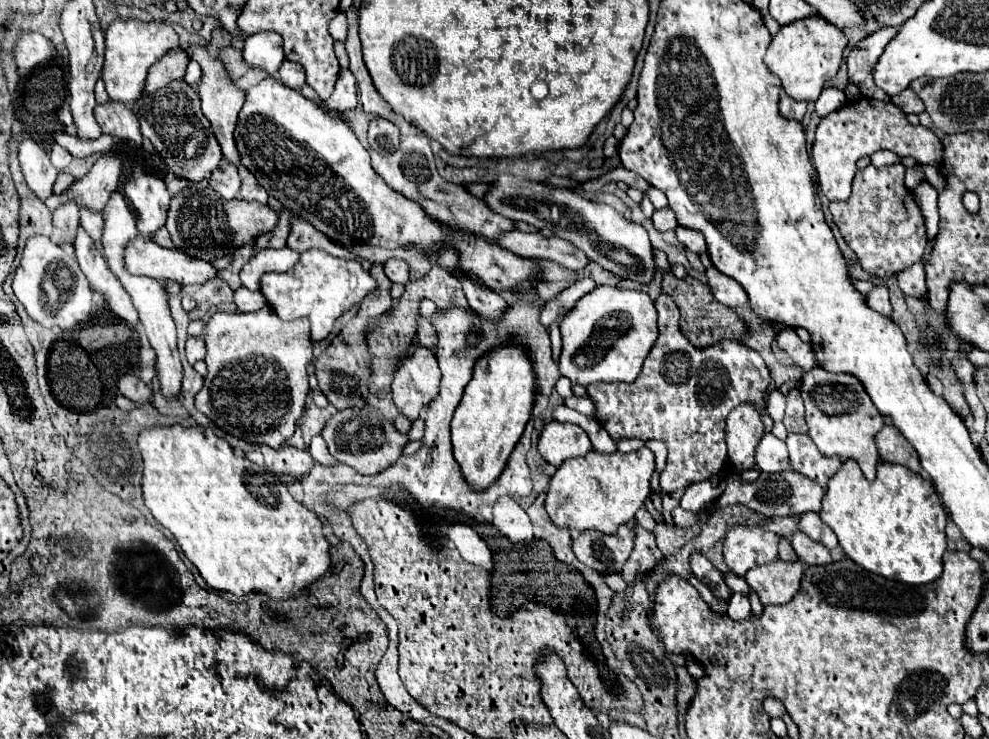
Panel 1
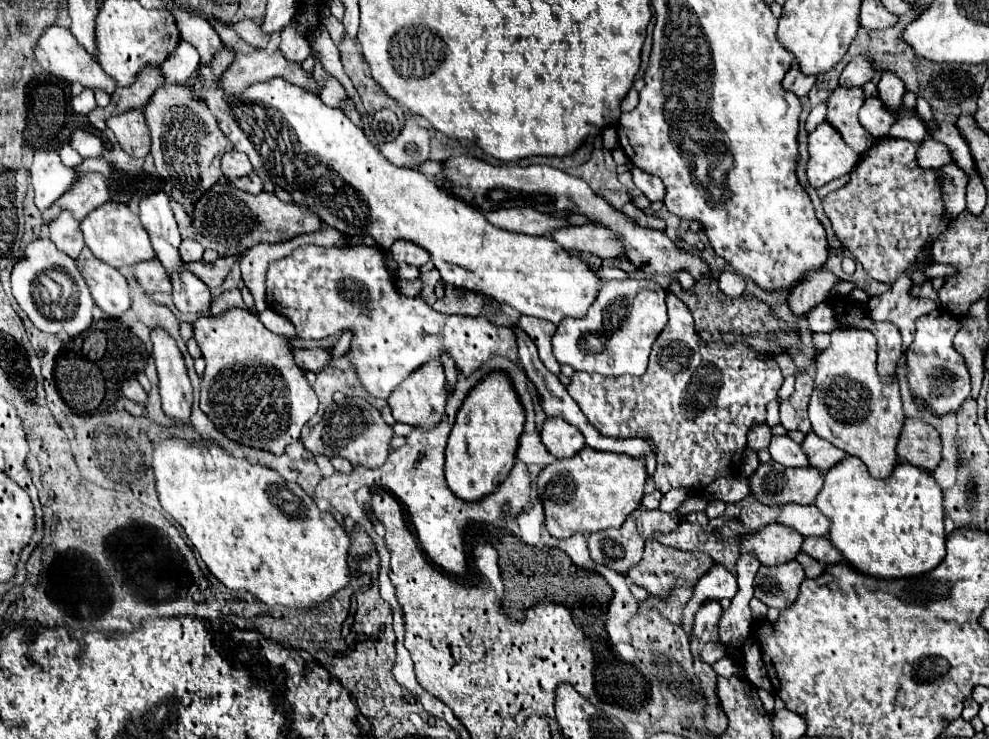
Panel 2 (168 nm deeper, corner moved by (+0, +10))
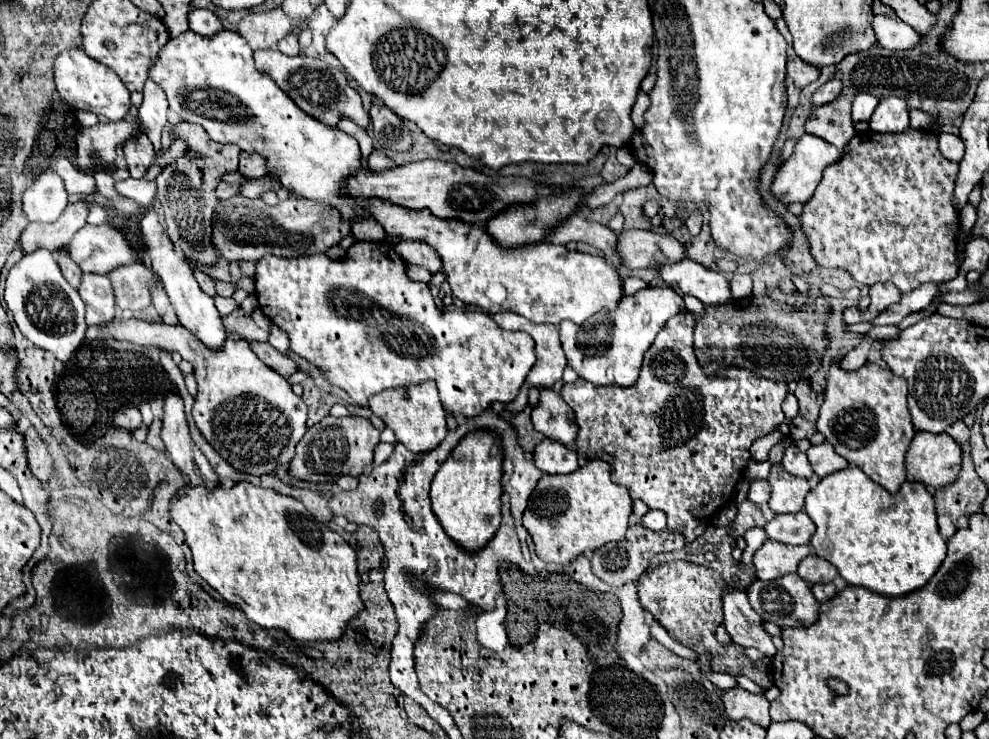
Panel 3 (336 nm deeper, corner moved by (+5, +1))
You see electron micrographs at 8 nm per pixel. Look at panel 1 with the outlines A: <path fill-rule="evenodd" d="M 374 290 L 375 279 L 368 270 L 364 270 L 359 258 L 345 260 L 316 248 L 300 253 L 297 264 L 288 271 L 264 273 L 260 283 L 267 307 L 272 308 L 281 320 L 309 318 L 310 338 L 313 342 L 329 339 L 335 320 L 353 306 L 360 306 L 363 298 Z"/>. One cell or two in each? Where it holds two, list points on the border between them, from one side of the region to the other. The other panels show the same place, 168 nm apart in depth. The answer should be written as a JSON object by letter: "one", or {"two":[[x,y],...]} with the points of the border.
{"A":"one"}

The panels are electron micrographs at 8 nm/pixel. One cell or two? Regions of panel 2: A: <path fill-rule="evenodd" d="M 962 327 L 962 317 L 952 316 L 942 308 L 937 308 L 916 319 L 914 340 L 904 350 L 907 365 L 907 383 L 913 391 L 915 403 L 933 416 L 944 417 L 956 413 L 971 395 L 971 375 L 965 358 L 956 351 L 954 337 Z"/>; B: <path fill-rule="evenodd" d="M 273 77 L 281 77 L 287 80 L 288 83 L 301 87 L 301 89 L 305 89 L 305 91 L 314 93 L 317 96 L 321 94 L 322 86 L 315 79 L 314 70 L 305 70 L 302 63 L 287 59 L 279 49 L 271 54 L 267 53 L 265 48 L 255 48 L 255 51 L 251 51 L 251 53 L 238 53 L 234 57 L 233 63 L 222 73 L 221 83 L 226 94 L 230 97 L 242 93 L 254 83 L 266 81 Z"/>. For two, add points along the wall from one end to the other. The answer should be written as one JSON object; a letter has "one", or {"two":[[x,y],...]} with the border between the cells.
{"A":"one","B":"one"}

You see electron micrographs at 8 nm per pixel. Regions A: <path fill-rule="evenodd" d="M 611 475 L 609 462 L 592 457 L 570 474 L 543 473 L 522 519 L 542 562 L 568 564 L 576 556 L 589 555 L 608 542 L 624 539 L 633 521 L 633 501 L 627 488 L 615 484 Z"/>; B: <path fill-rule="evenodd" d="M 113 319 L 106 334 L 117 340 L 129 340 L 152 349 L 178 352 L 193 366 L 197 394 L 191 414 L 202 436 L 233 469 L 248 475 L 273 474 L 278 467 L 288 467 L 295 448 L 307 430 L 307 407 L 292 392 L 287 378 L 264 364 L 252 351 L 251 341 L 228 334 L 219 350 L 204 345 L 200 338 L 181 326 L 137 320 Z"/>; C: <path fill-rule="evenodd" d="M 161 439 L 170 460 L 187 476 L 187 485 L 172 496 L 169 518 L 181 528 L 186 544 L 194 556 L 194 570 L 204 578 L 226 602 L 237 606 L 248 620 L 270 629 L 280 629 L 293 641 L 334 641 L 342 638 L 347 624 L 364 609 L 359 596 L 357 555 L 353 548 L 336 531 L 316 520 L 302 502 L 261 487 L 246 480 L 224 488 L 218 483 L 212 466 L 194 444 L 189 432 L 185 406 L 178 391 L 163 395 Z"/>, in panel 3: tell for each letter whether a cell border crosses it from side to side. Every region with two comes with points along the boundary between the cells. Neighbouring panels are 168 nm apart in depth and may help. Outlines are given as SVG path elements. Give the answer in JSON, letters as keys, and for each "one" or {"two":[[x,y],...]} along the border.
{"A":"one","B":"one","C":{"two":[[217,482],[213,486],[203,484],[187,485]]}}

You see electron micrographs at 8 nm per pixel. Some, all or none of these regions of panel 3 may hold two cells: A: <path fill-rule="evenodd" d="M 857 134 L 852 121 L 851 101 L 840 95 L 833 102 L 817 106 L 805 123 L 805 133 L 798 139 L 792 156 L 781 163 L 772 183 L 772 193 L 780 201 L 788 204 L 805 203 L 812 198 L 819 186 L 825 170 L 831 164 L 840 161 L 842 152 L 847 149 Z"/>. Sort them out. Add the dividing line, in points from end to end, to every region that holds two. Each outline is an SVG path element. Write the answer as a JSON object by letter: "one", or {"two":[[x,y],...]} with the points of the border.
{"A":{"two":[[805,133],[812,133],[821,137],[841,152]]}}

